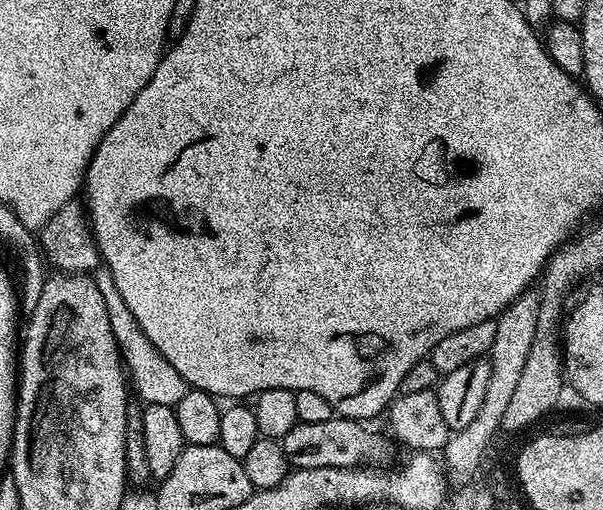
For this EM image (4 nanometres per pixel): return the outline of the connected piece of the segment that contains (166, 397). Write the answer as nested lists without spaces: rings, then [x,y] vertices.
[[[106,276],[101,279],[100,285],[104,304],[108,308],[108,320],[112,324],[112,332],[118,341],[118,348],[122,351],[122,361],[128,371],[128,382],[133,393],[135,390],[143,398],[141,401],[146,406],[164,404],[174,407],[185,396],[188,389],[184,376],[180,376],[176,372],[176,368],[172,368],[172,364],[168,364],[168,360],[164,360],[164,356],[160,356],[160,352],[156,352],[156,348],[148,340],[148,336],[144,336],[144,332],[136,324],[132,312],[128,312],[128,306],[124,304],[124,298],[120,296],[120,290],[116,288],[114,281]]]

